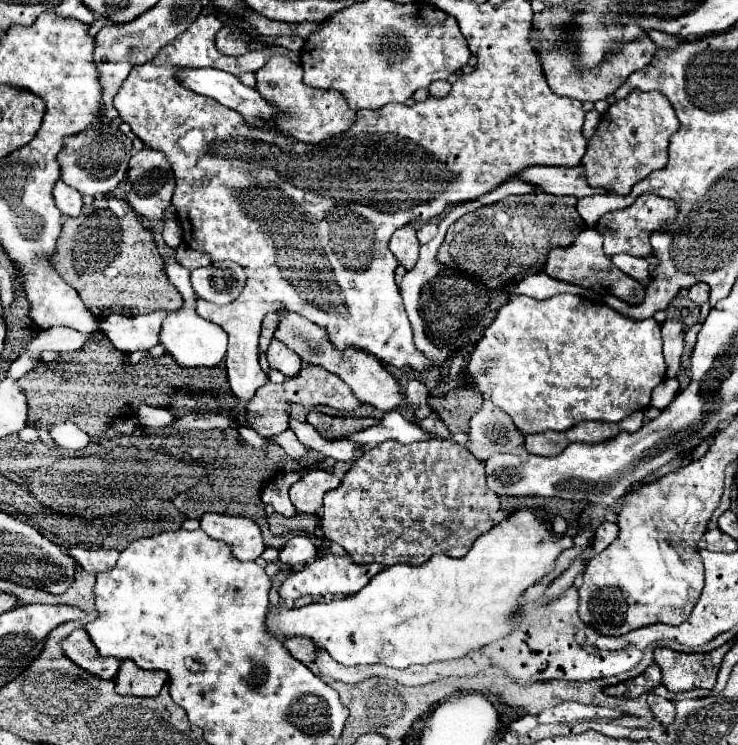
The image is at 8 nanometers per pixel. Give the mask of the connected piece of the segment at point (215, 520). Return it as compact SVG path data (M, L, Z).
M204 514L200 526L210 538L224 540L238 560L256 560L266 548L258 524L250 518Z

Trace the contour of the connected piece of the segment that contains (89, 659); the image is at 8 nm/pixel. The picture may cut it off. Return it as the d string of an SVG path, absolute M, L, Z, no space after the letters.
M74 630L66 640L62 640L62 648L64 648L64 654L68 654L74 664L78 664L80 668L84 668L86 672L98 678L112 680L120 668L120 660L102 658L96 652L96 646L92 644L86 630Z

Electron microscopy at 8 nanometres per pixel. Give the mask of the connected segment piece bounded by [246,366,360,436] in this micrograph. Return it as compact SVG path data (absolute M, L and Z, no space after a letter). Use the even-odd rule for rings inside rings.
M304 366L296 377L286 380L282 384L268 381L256 396L246 406L246 424L254 428L260 436L274 436L284 432L290 426L290 418L286 418L286 404L302 404L306 408L314 406L330 406L334 410L356 410L360 408L360 402L356 396L352 396L352 390L338 378L332 376L332 372L326 372L320 366Z

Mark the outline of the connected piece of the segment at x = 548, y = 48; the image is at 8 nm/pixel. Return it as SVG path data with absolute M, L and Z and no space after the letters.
M550 8L550 10L538 12L534 16L534 36L538 38L540 62L542 62L542 68L544 68L550 88L560 96L576 98L580 102L604 100L610 94L614 94L632 72L644 68L656 52L654 42L648 38L648 34L644 34L644 36L640 36L640 40L634 40L632 44L624 44L624 48L620 48L620 52L616 56L608 56L608 62L600 64L600 68L594 68L594 72L588 72L588 70L576 72L572 48L564 48L564 44L560 44L560 40L556 40L556 24L560 24L560 20L568 20L568 16L572 16L572 12L566 8Z

